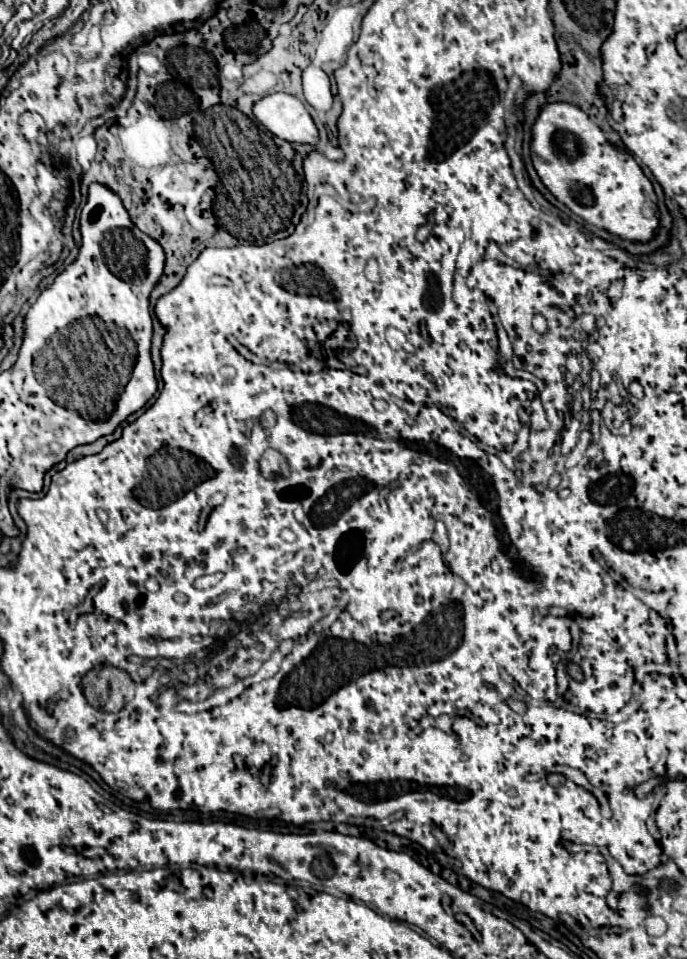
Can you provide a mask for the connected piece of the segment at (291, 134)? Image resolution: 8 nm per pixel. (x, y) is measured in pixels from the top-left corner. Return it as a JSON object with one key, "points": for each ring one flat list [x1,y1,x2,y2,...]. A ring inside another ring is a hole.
{"points":[[275,92,263,96,253,104,253,114,271,134,287,142,317,142,317,128,311,116,303,102,297,100,293,94]]}

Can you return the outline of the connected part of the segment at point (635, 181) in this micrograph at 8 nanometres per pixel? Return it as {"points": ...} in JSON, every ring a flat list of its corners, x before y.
{"points":[[545,102,541,106,541,112,531,126,531,162,545,188,573,214,581,216,585,222,591,222,627,240,647,242,653,236,659,220,657,220,657,208,655,216,651,216,657,200,651,182,645,178,633,156,609,144,601,128,579,106,573,106,569,102]]}

